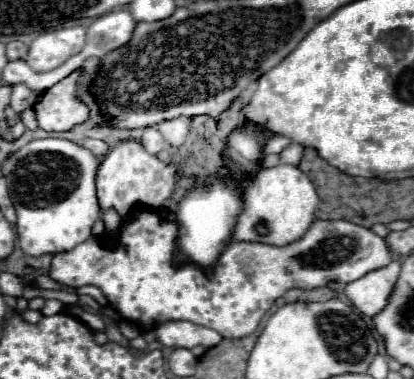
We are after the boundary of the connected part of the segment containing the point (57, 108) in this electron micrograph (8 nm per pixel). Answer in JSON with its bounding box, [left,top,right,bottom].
[35,69,89,133]

